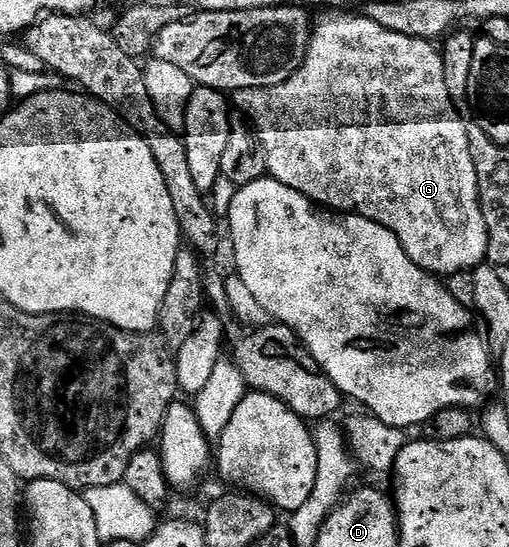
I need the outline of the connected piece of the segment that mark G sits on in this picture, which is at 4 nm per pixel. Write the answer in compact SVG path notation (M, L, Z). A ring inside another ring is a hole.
M365 16L358 18L326 18L313 27L310 35L310 50L306 53L304 64L284 84L272 88L252 88L236 90L232 94L232 102L238 106L243 115L252 123L258 141L261 142L267 158L269 177L280 184L288 184L305 198L330 212L340 214L359 214L384 228L388 228L400 240L404 252L412 256L412 260L420 268L435 276L459 274L462 270L473 271L486 262L490 236L484 212L482 197L478 195L478 177L476 164L472 164L470 151L471 131L466 130L463 115L454 107L448 96L448 84L444 84L444 64L439 47L432 42L425 42L412 36L404 36L400 32L388 32L388 28L380 28Z

